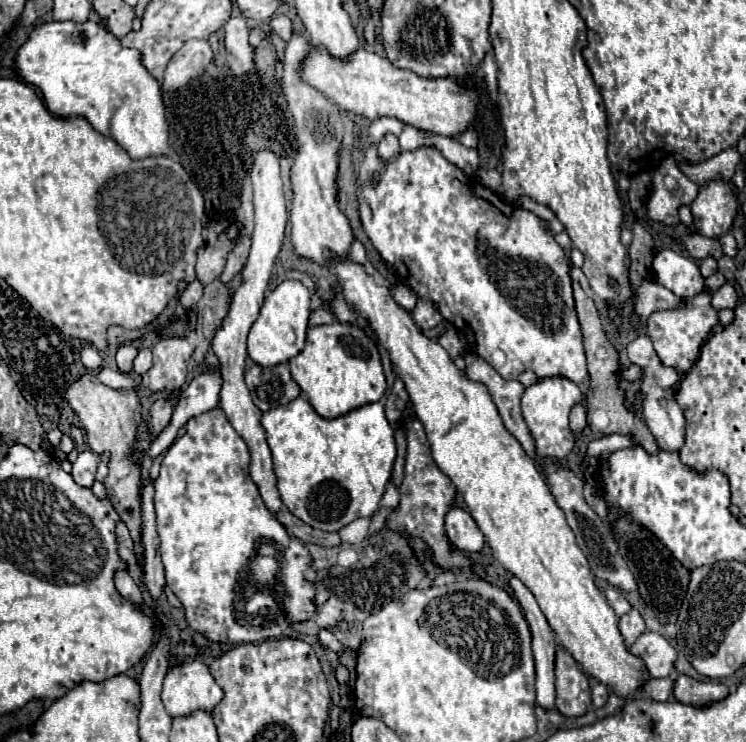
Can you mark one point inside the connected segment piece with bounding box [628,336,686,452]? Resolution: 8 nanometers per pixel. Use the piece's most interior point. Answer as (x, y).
(666, 421)

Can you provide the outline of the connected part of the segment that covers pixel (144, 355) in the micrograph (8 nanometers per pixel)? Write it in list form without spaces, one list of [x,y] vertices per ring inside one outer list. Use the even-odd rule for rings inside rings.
[[[142,348],[134,360],[134,372],[142,376],[144,372],[150,370],[150,364],[152,364],[152,352],[148,348]]]

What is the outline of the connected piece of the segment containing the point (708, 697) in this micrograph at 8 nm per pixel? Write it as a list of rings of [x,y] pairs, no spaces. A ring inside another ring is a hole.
[[[678,676],[674,684],[674,696],[682,704],[700,708],[724,700],[728,696],[728,688],[716,680],[694,680],[688,676]]]

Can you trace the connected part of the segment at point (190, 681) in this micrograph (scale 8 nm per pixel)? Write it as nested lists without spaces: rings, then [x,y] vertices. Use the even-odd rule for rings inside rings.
[[[184,660],[168,668],[162,702],[170,716],[184,716],[194,710],[210,712],[224,692],[218,688],[210,668],[200,660]]]

